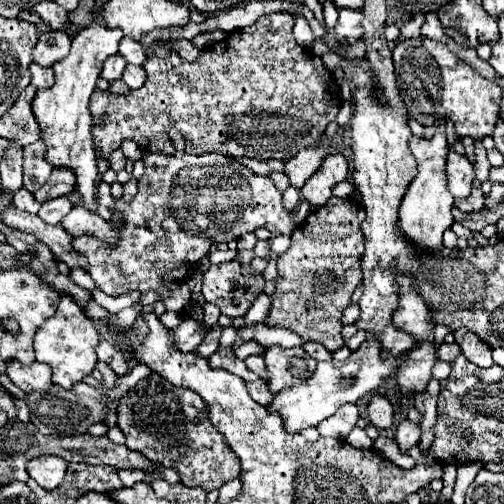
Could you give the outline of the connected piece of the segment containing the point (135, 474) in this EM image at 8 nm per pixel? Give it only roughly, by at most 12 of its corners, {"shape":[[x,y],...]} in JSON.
{"shape":[[119,469],[123,487],[145,479],[141,469]]}

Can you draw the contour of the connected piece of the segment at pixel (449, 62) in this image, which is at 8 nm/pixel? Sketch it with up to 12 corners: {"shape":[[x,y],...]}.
{"shape":[[425,37],[393,49],[397,89],[423,127],[493,133],[502,90]]}

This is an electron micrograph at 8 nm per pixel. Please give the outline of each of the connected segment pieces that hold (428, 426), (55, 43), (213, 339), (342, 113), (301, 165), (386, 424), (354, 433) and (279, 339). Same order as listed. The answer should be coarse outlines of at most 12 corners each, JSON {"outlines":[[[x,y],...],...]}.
{"outlines":[[[429,381],[425,393],[415,397],[421,419],[421,451],[433,441],[431,429],[439,397],[439,381]],[[65,31],[39,35],[33,61],[51,67],[69,55]],[[221,327],[207,333],[195,353],[211,357],[219,349]],[[343,101],[336,122],[340,127],[350,123],[354,105]],[[333,139],[285,161],[289,185],[301,191],[329,153]],[[373,393],[367,405],[369,421],[377,429],[389,429],[393,407],[381,393]],[[355,427],[346,437],[353,447],[373,447],[364,429]],[[249,325],[245,341],[263,349],[301,347],[305,341],[283,327]]]}

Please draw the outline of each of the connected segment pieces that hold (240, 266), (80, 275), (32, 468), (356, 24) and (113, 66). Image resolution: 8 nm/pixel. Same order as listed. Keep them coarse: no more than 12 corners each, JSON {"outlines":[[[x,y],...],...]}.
{"outlines":[[[251,251],[203,273],[203,299],[243,317],[263,291]],[[71,269],[69,275],[77,285],[95,289],[95,283],[81,269]],[[53,455],[27,463],[27,473],[47,491],[59,487],[67,463]],[[339,9],[339,37],[361,37],[361,11]],[[123,55],[105,61],[103,77],[107,81],[121,79],[127,61]]]}

